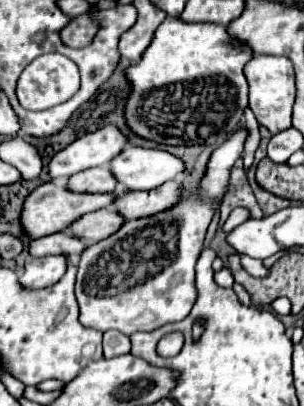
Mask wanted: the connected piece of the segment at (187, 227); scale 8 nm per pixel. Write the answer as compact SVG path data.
M242 125L212 151L206 173L200 179L200 195L184 191L174 207L152 217L124 221L116 233L82 251L76 275L76 299L82 325L98 331L118 329L124 335L132 335L136 331L154 331L190 313L196 301L194 267L204 247L204 235L216 209L224 201L230 171L242 157L246 139L248 129Z

